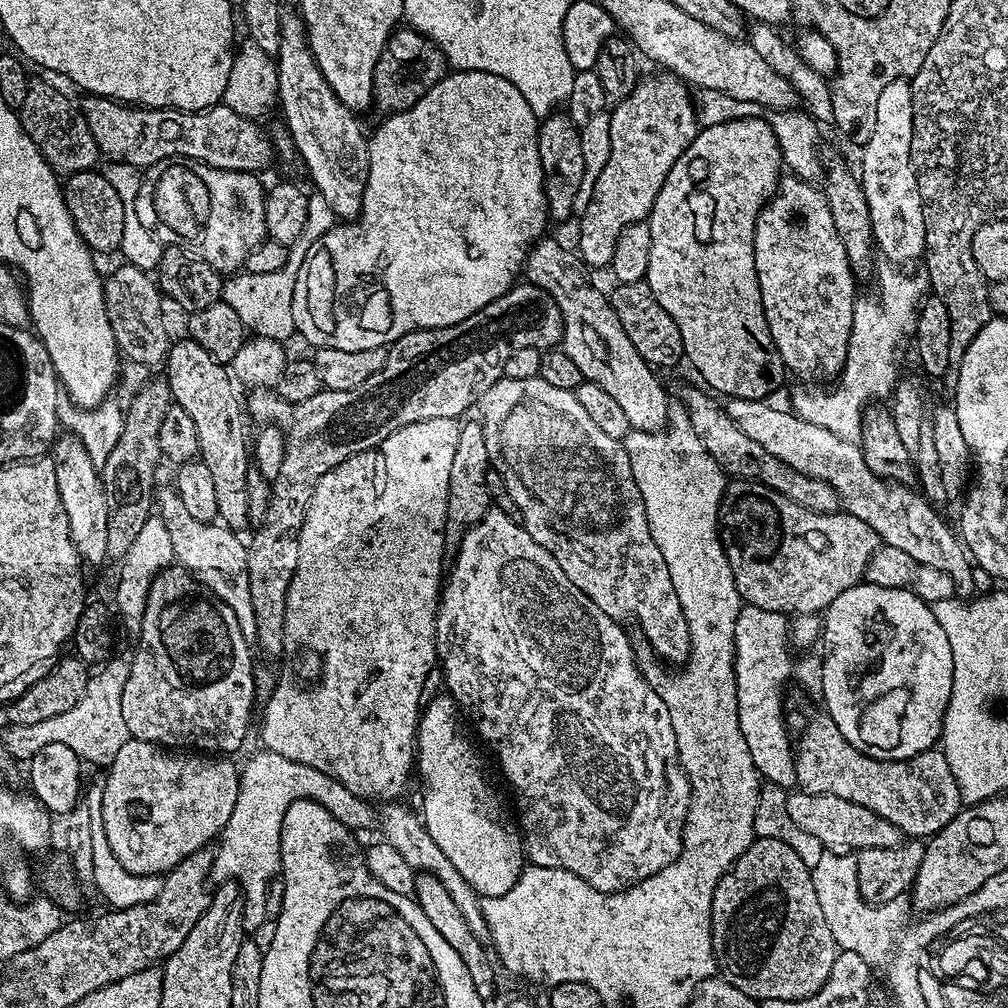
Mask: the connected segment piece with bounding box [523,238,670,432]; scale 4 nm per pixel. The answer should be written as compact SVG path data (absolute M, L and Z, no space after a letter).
M541 238L533 244L523 275L527 283L537 284L552 293L564 319L562 351L570 354L585 380L602 386L606 394L613 396L614 402L625 412L631 431L663 432L668 426L670 403L663 382L656 377L657 369L634 350L634 342L630 342L626 330L622 330L622 322L618 322L618 314L614 314L611 299L584 277L579 255L573 249L571 252L563 248L558 241L548 239Z

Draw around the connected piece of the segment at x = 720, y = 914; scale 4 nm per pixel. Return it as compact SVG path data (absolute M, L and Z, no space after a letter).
M756 838L718 882L712 899L712 949L719 975L742 994L757 1002L770 998L801 1000L810 998L830 978L838 945L826 926L826 914L818 903L818 890L811 881L812 869L778 838Z

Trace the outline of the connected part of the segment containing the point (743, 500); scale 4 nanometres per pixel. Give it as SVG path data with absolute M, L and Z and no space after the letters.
M736 478L725 487L724 499L720 502L718 527L720 543L730 562L741 601L753 608L796 616L823 613L830 602L838 598L838 594L861 583L870 558L882 547L880 536L874 534L874 530L870 530L862 518L854 518L843 510L825 514L798 506L798 502L756 480Z

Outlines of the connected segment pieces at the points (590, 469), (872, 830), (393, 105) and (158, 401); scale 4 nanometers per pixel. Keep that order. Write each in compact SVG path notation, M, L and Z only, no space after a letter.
M540 375L519 379L497 378L490 386L490 390L486 390L486 394L478 397L478 404L480 404L478 419L482 426L482 434L486 434L486 454L489 465L502 474L502 478L506 482L506 490L510 494L510 498L514 498L520 511L520 520L524 529L530 534L530 538L534 538L534 542L538 542L538 546L542 546L547 552L552 553L554 562L558 562L558 566L562 566L566 578L570 578L570 582L574 582L574 586L578 586L578 590L582 590L582 594L586 594L590 598L590 602L594 602L594 606L598 606L598 610L602 610L602 614L606 614L611 620L617 622L629 620L630 623L637 624L641 634L645 636L641 637L647 641L661 661L667 662L669 665L682 666L692 652L690 626L686 626L686 614L682 614L682 606L678 602L678 594L674 590L674 582L670 578L666 558L662 558L662 550L658 550L658 546L654 542L654 534L650 534L646 506L642 502L638 482L634 482L634 470L630 466L630 458L626 454L623 443L610 438L610 434L604 433L586 415L586 409L578 402L575 391L561 390L558 386L550 386L550 382L546 382Z
M796 790L789 795L786 810L802 830L814 834L828 850L893 848L902 843L902 834L894 822L886 822L886 818L874 814L874 810L866 810L866 806L858 806L858 802L846 802L846 798Z
M411 26L397 27L378 58L378 66L374 66L372 98L375 111L391 114L414 106L414 102L418 102L418 98L422 98L422 94L426 94L426 90L433 88L449 71L448 59L435 42Z
M163 375L146 381L124 408L124 425L118 446L114 446L106 462L99 465L102 490L106 494L106 550L109 561L123 560L126 550L130 550L130 545L134 543L134 537L154 515L152 479L156 476L156 463L162 460L158 426L162 426L162 418L166 418L166 410L173 402L172 391Z

